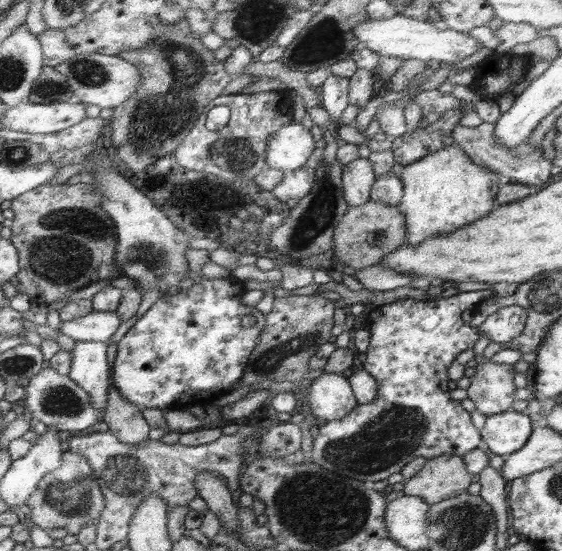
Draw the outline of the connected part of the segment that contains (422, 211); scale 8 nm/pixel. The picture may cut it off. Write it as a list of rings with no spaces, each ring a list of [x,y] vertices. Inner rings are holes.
[[[458,143],[437,153],[423,157],[414,164],[405,165],[399,173],[404,194],[397,208],[405,215],[407,244],[422,244],[431,237],[455,233],[499,207],[495,195],[499,191],[501,175],[483,166],[477,166]]]

